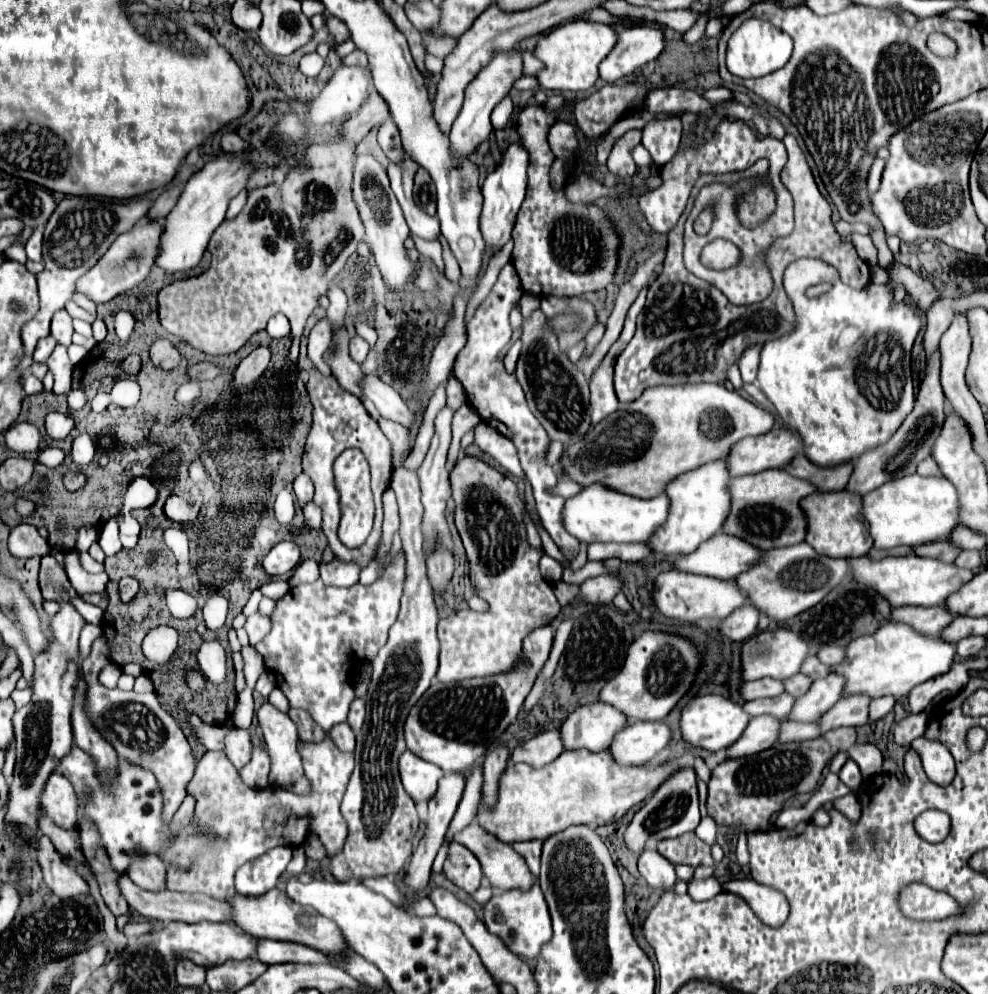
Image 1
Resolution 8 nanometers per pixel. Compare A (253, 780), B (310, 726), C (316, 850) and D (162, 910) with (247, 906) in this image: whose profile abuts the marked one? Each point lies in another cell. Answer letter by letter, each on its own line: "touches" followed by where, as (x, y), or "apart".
A: apart
B: apart
C: apart
D: touches (228, 908)

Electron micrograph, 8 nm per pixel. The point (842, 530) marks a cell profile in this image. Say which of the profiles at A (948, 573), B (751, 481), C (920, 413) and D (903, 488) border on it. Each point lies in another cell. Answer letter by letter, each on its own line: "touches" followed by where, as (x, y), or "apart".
A: touches (857, 556)
B: touches (806, 513)
C: touches (854, 491)
D: touches (867, 521)

